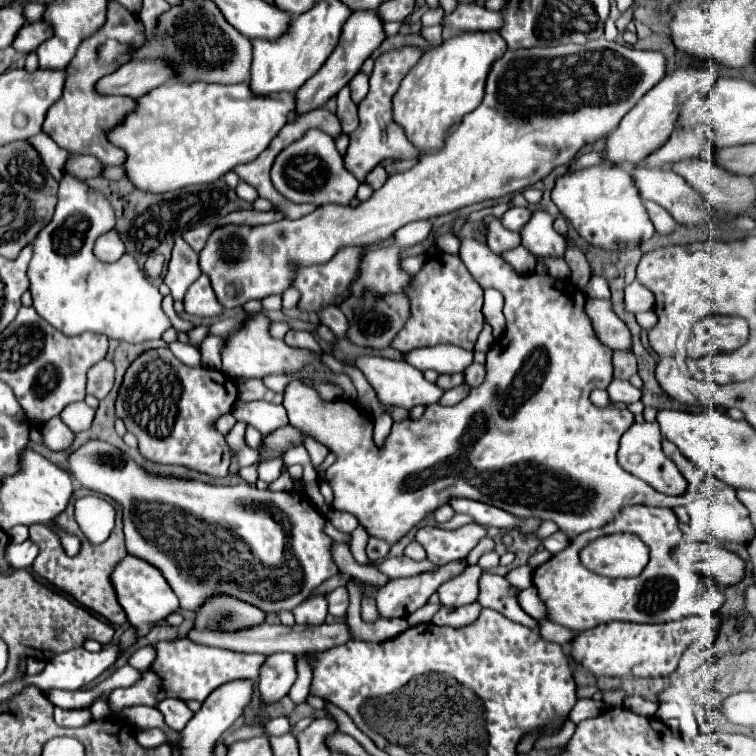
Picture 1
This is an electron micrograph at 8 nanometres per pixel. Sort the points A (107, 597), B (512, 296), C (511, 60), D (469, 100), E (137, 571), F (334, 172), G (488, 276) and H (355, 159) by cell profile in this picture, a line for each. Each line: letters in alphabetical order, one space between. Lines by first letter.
A
B G
C
D
E
F
H

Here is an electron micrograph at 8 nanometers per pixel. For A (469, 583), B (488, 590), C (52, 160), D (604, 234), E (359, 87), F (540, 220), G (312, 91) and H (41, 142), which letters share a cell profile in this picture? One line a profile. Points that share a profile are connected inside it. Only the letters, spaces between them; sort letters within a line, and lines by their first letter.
A
B
C H
D
E
F
G

